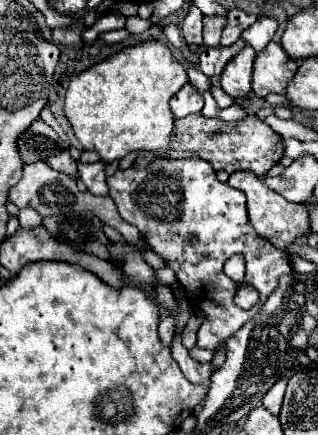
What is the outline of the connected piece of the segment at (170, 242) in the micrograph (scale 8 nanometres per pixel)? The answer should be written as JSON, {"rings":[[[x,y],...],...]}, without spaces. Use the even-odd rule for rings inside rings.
{"rings":[[[157,157],[145,169],[117,169],[117,173],[107,179],[107,185],[119,215],[143,233],[149,247],[175,271],[191,305],[203,311],[205,319],[197,333],[197,345],[203,349],[215,353],[219,347],[225,347],[227,339],[261,311],[271,291],[279,287],[279,279],[291,275],[289,255],[267,243],[267,239],[261,239],[251,227],[245,195],[227,183],[219,183],[215,169],[203,159]],[[235,253],[245,257],[245,281],[261,295],[259,303],[249,311],[233,303],[237,283],[223,273],[223,263]]]}

